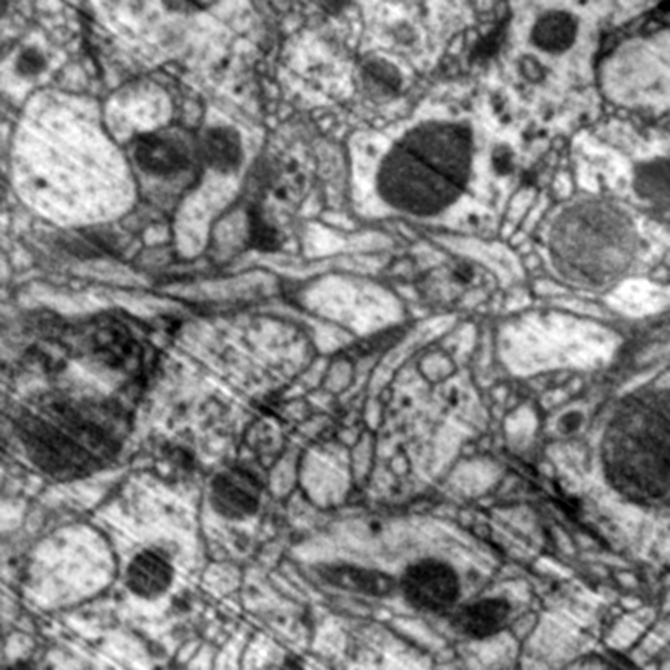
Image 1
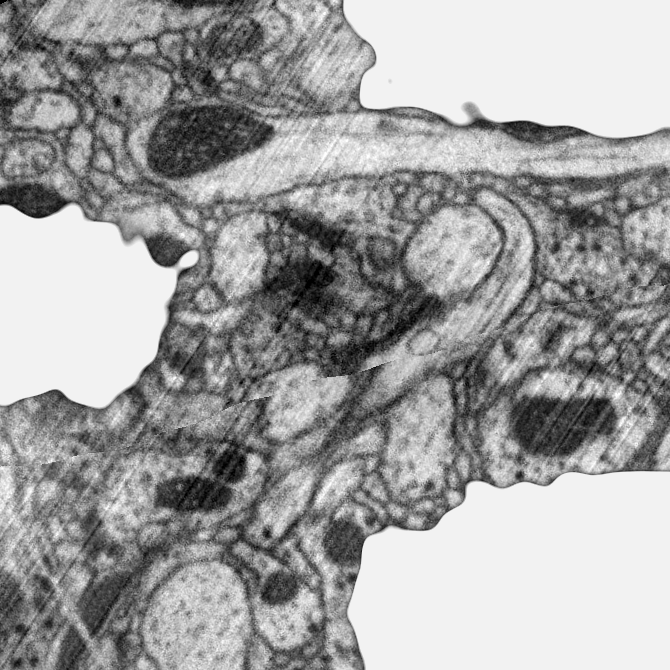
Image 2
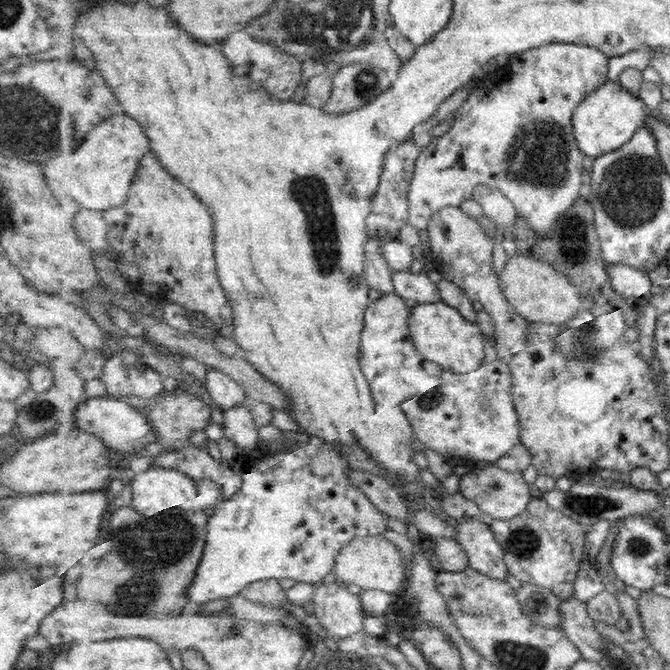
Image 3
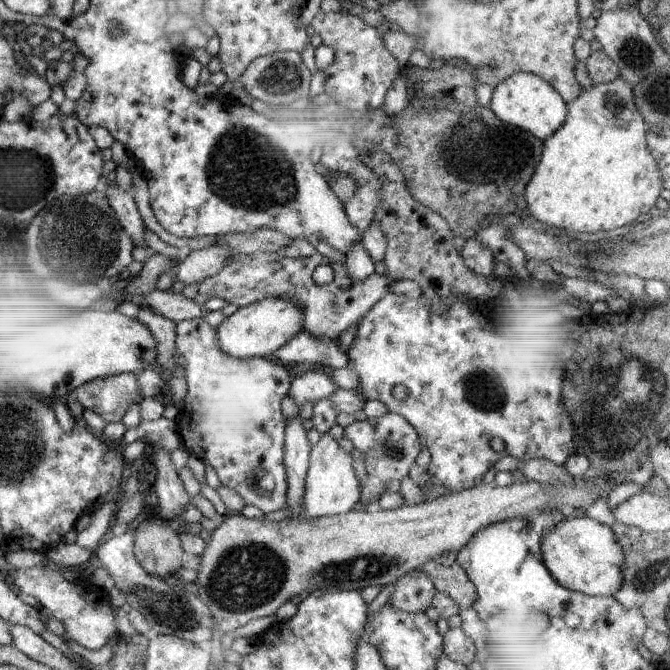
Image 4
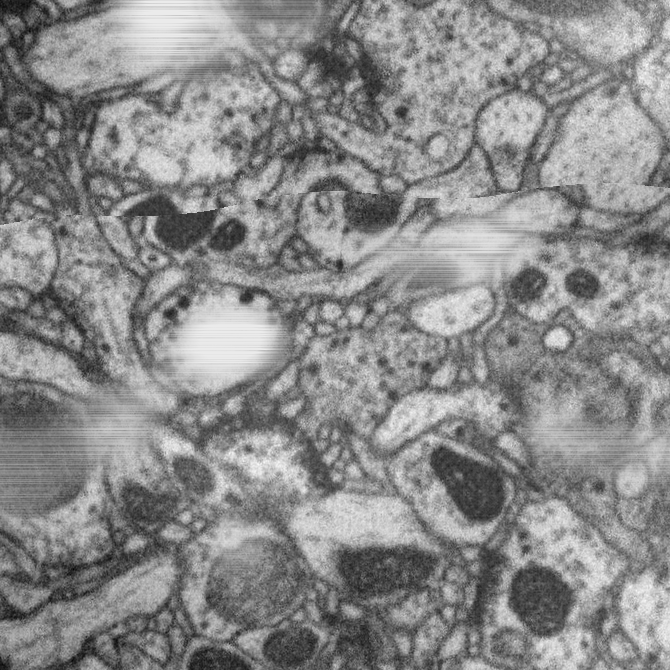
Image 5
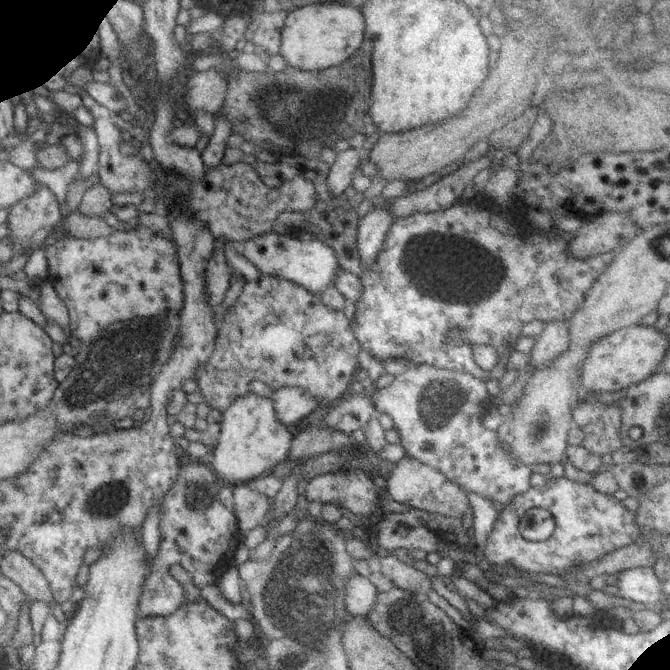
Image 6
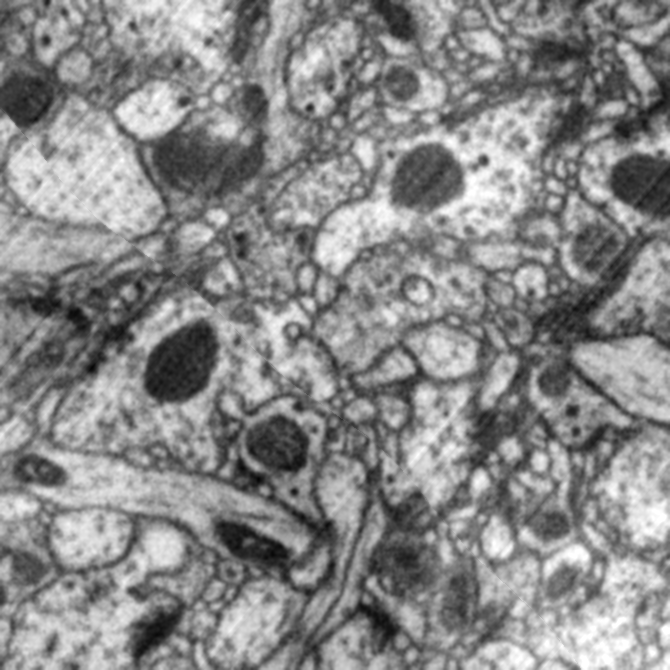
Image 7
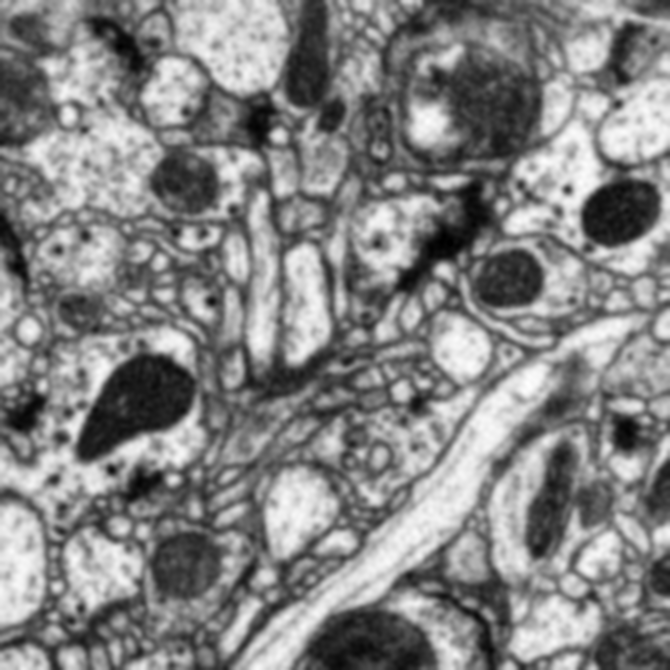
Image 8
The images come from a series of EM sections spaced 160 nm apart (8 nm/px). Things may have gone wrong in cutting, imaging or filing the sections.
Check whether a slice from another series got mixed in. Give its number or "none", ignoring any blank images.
3

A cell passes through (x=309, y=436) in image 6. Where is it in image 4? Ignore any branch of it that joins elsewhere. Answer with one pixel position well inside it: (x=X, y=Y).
(x=315, y=386)

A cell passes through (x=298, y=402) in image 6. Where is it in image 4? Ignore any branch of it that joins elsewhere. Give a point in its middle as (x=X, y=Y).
(x=305, y=348)

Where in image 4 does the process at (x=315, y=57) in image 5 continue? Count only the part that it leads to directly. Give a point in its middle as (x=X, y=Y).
(x=359, y=78)

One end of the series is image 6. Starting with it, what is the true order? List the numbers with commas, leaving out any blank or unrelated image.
6, 7, 4, 1, 8, 2, 5

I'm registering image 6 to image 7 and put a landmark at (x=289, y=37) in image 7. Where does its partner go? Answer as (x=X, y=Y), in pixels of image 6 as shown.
(x=180, y=63)

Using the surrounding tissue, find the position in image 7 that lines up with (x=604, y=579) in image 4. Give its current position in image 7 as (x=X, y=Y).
(x=55, y=569)

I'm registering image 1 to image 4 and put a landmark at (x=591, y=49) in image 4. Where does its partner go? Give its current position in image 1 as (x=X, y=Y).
(x=78, y=49)

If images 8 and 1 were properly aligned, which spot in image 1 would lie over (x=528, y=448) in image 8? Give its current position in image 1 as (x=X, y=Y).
(x=398, y=549)

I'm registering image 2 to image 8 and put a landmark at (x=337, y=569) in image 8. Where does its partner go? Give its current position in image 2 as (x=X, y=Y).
(x=488, y=171)

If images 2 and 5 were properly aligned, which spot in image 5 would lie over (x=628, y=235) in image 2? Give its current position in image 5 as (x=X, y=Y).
(x=40, y=264)

